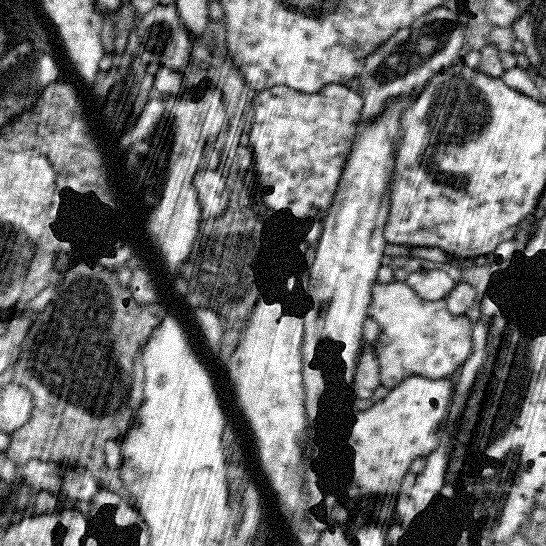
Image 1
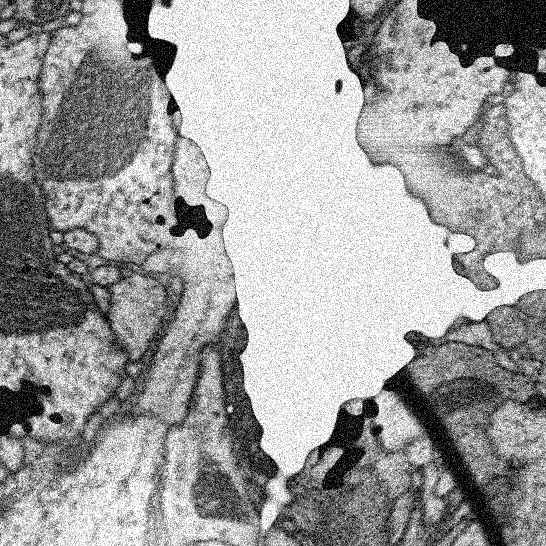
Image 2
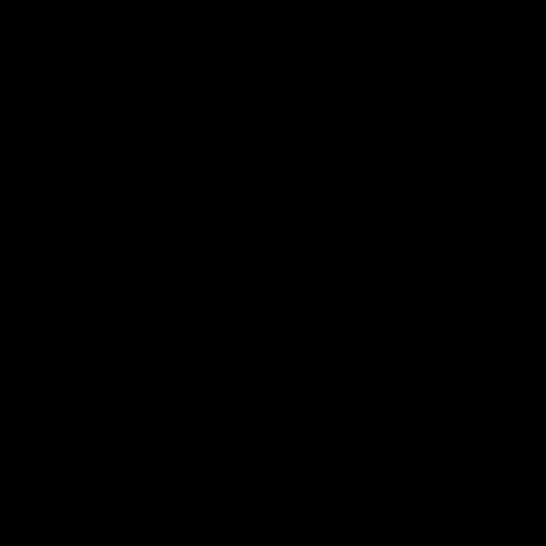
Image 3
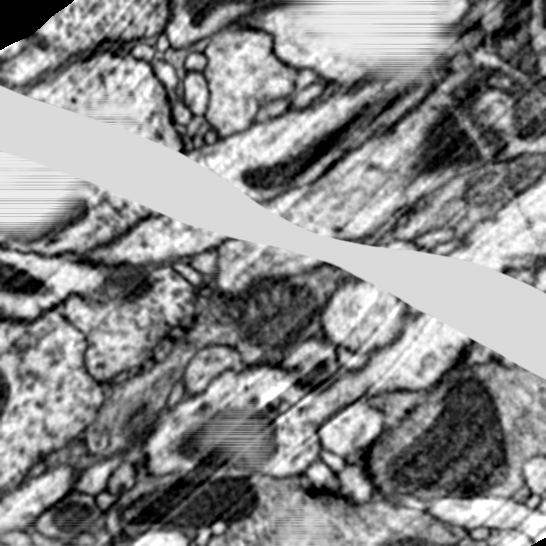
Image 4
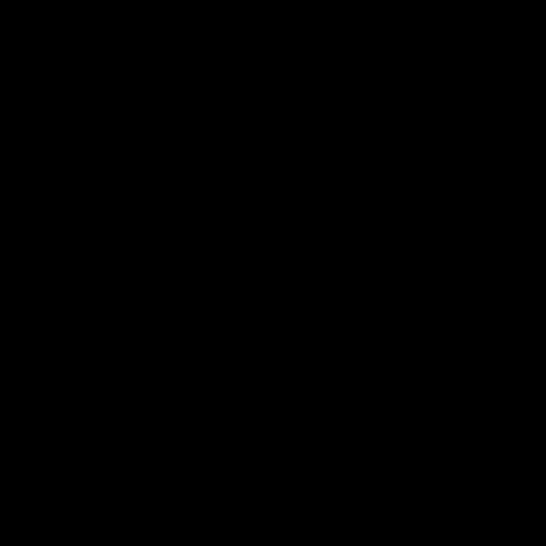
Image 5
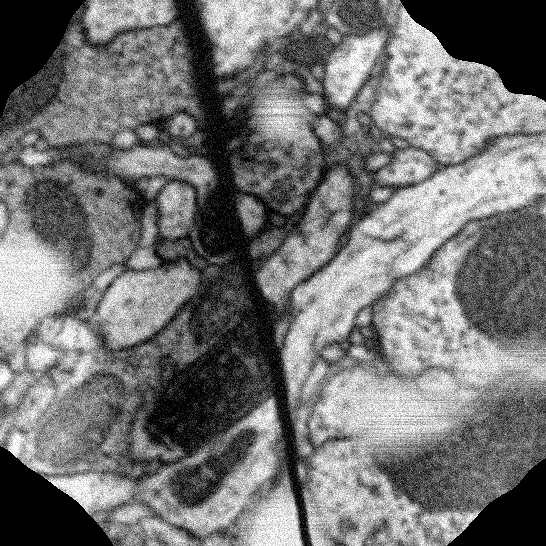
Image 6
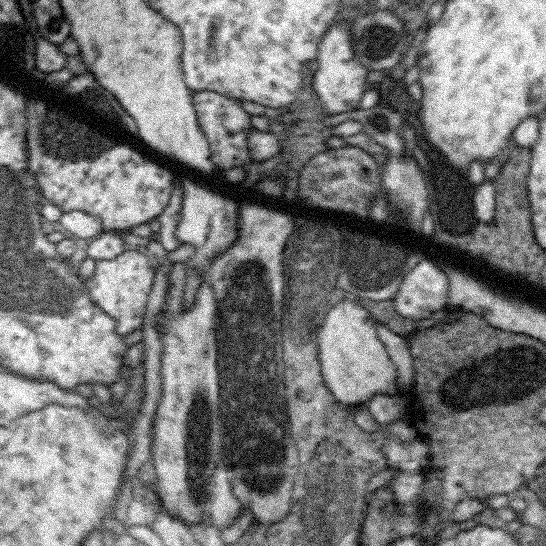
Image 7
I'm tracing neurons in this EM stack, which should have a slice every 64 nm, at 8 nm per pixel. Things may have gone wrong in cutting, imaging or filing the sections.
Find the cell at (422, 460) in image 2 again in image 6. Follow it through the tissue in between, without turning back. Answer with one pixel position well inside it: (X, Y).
(75, 335)

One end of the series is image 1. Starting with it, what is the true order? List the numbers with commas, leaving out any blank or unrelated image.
1, 4, 7, 6, 2

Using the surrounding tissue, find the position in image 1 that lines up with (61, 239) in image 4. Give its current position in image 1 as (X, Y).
(415, 122)

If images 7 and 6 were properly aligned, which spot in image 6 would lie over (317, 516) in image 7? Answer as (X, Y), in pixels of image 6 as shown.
(80, 439)

